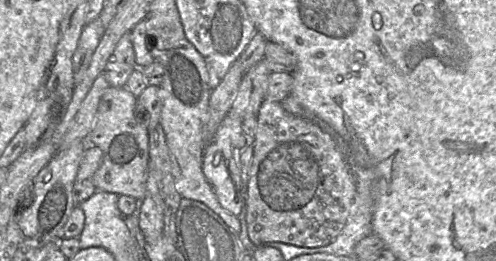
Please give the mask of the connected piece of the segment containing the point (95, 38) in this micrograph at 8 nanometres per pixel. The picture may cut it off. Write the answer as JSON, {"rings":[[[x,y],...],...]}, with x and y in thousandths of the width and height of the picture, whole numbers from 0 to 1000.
{"rings":[[[200,65],[169,100],[145,222],[149,322],[165,307],[210,115],[212,103]]]}

